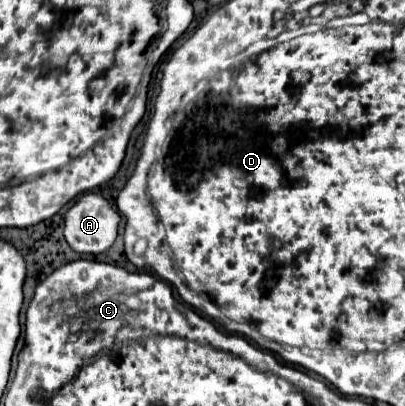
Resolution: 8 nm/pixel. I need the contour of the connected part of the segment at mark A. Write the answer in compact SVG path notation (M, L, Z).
M84 193L84 197L80 197L66 213L64 237L76 253L98 255L114 245L114 241L118 237L120 221L122 221L122 217L118 215L118 211L100 193Z

